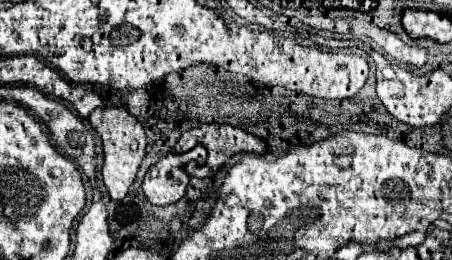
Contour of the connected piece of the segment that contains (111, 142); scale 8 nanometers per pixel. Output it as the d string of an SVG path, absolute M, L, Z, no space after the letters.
M105 105L105 107L95 109L89 115L89 121L91 121L93 129L101 135L101 141L103 141L103 153L105 153L103 181L105 181L105 187L109 189L111 199L119 201L119 199L123 199L127 195L131 183L137 177L139 165L141 165L141 161L145 157L145 149L147 149L145 131L143 131L141 123L131 113L127 113L121 107L115 107L115 105Z

